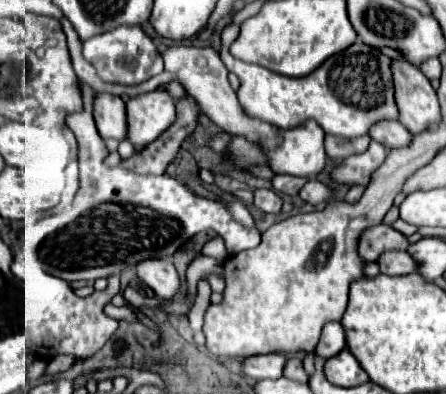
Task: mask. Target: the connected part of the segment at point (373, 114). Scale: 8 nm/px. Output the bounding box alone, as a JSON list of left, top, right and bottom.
[220,26,398,138]

